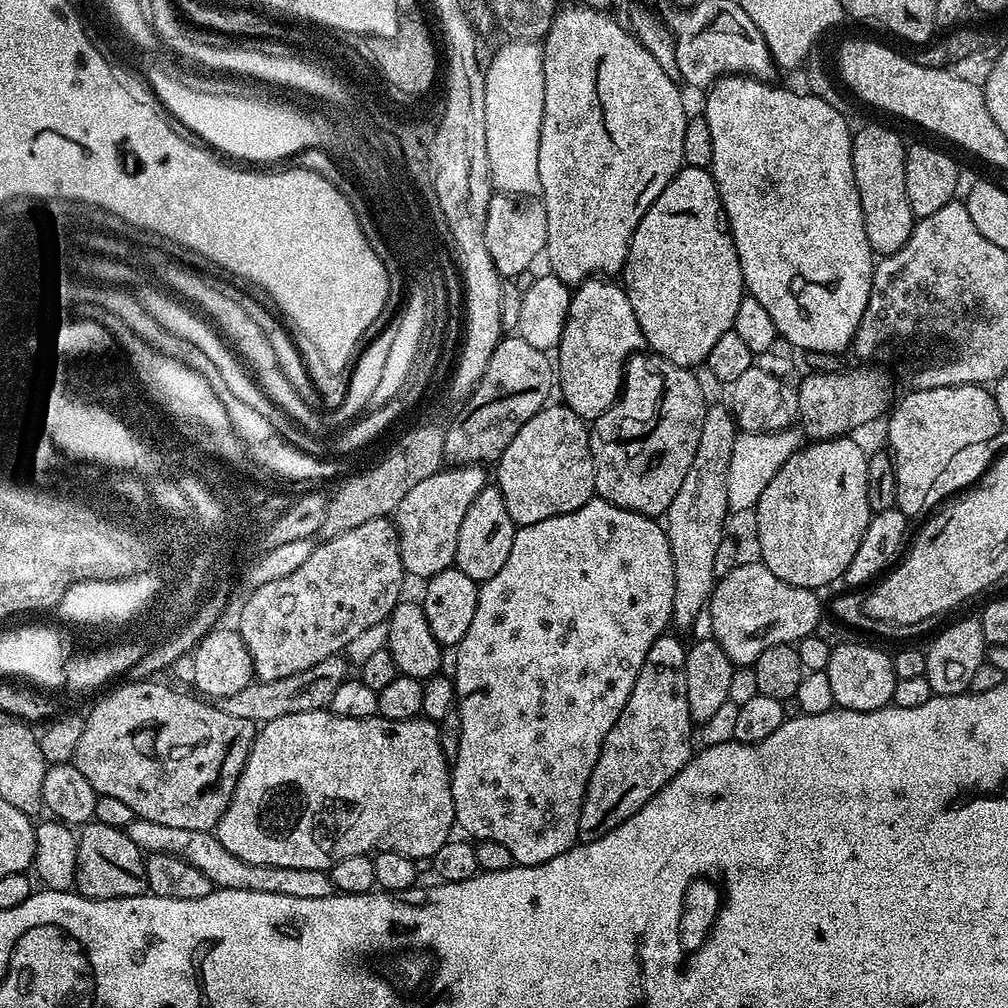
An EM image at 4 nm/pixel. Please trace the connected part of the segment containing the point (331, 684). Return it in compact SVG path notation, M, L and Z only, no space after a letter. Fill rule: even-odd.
M343 655L331 656L322 662L318 662L318 666L310 666L310 670L302 670L302 674L290 674L290 678L278 678L274 682L256 680L247 684L242 690L238 690L238 694L230 694L230 698L219 701L218 706L226 714L234 714L234 718L253 720L258 726L262 726L274 718L283 718L285 714L318 712L328 708L330 698L334 698L338 686L342 686L342 682L349 679L350 672L348 670L350 670L350 664Z

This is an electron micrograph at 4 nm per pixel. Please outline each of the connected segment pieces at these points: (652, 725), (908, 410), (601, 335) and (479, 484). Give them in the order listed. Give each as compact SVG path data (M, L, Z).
M665 634L657 638L646 654L638 682L618 722L606 734L598 762L590 774L584 801L578 818L581 841L597 840L630 818L651 796L655 796L678 770L687 766L694 755L694 721L690 702L686 702L686 644L676 636Z
M979 384L916 388L911 391L901 398L900 405L897 408L895 405L887 417L886 448L891 455L896 475L896 507L910 518L916 518L920 515L923 517L929 510L943 505L949 498L963 493L979 481L988 471L988 465L992 463L997 451L992 439L999 434L1000 427L1005 427L1006 421L998 414L995 395Z
M593 278L575 285L558 349L558 392L564 395L562 400L566 407L574 410L574 414L578 414L586 422L596 420L617 403L624 383L624 366L635 352L645 347L644 335L640 333L638 318L634 318L630 298L619 283L612 283L616 282L608 278Z
M479 464L444 466L430 478L406 493L394 513L396 533L400 539L402 566L409 577L427 578L453 567L458 550L458 529L474 498L486 486L485 469Z

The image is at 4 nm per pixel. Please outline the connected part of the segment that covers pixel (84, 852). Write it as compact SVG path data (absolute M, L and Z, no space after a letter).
M89 822L79 829L75 891L91 900L134 898L148 892L145 853L128 837L127 831L114 826Z

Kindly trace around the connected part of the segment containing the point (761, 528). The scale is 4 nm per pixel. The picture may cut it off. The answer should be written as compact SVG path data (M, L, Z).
M837 436L835 440L814 440L805 443L786 462L786 466L782 466L782 470L778 470L778 474L774 474L774 478L770 478L770 486L766 486L766 490L762 490L762 498L758 498L754 515L756 515L756 540L760 543L759 559L774 575L782 578L782 582L793 584L799 588L819 590L826 583L843 577L846 566L850 566L850 558L854 558L854 554L858 554L862 534L866 534L866 526L872 521L874 513L870 510L870 502L866 502L866 466L869 453L864 452L863 446L852 439L856 438Z

